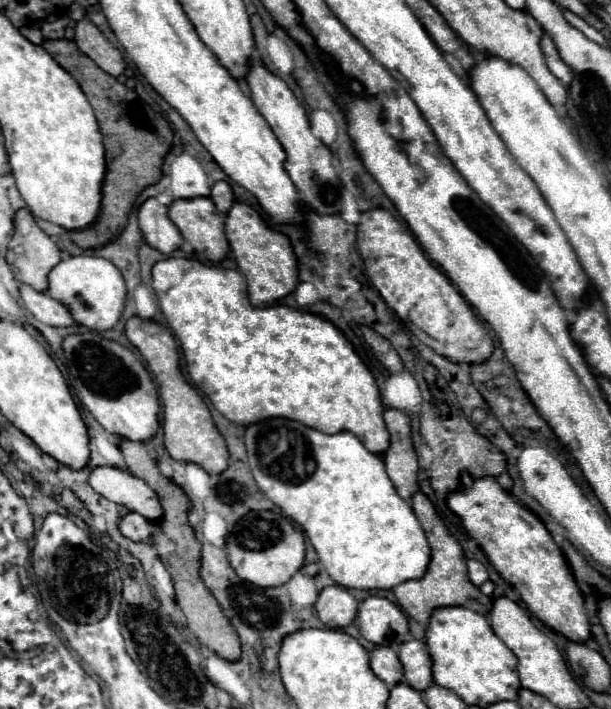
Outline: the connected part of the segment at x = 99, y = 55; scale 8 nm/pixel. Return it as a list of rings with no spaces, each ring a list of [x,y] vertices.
[[[90,19],[78,21],[74,41],[80,47],[80,51],[86,53],[106,73],[114,77],[124,73],[126,63],[124,63],[122,53],[100,33],[100,29]]]

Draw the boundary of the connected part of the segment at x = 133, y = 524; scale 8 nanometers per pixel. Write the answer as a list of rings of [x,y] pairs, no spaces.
[[[128,513],[120,521],[120,531],[124,537],[136,543],[152,543],[152,523],[138,513]]]

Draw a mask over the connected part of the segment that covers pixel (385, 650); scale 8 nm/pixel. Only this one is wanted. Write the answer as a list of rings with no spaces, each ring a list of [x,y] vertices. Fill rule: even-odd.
[[[376,647],[372,651],[370,667],[388,687],[394,687],[394,683],[402,683],[402,663],[398,663],[398,655],[390,647]]]

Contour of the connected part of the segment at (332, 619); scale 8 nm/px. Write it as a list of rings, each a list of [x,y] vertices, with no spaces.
[[[340,585],[322,589],[314,607],[318,611],[320,621],[330,629],[352,625],[358,613],[358,601],[348,593],[348,589]]]

